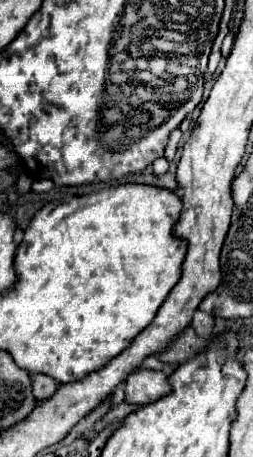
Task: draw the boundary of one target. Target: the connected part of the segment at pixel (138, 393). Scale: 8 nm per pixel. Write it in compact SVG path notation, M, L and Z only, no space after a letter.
M138 369L126 379L124 403L128 405L154 403L160 397L164 397L168 391L170 391L170 385L164 373L150 371L150 369Z

